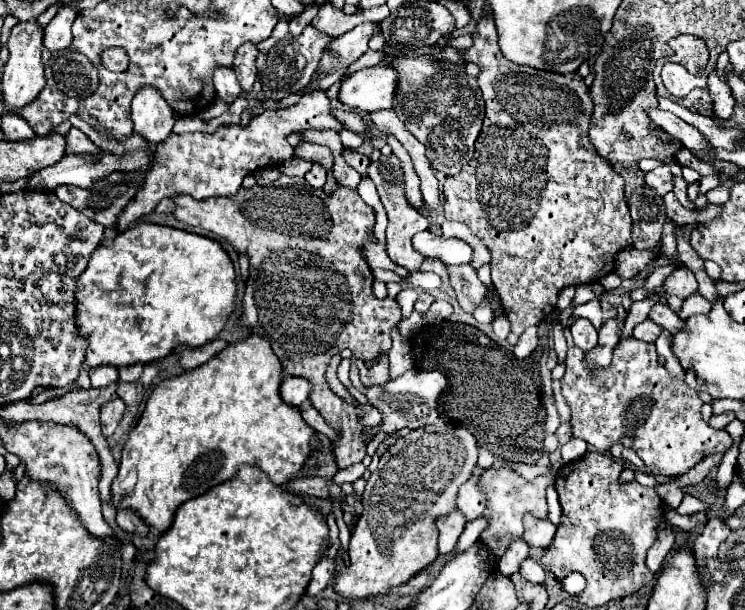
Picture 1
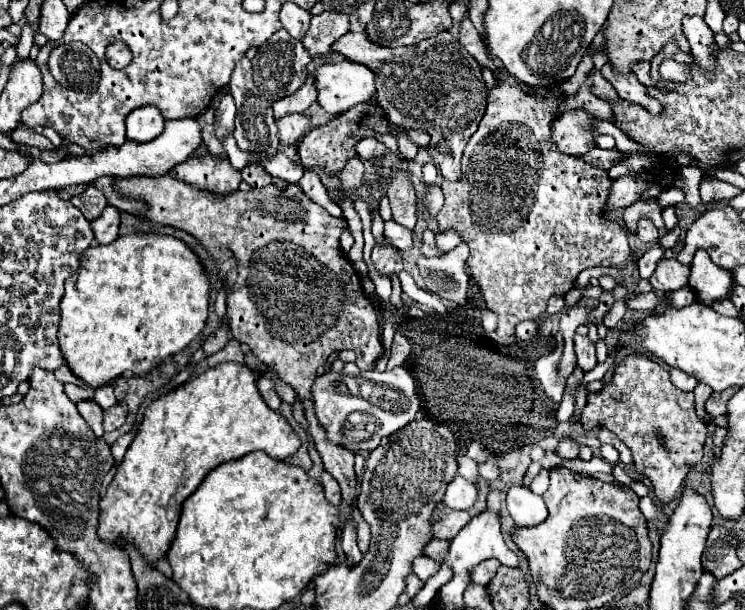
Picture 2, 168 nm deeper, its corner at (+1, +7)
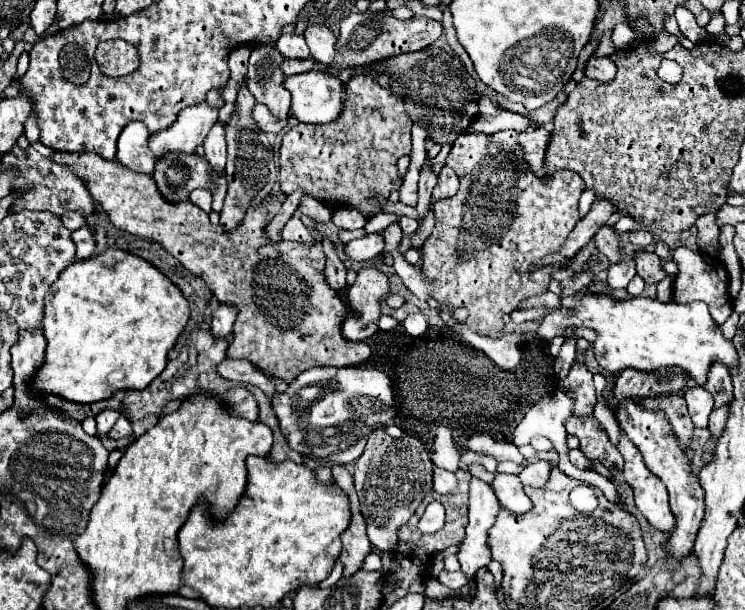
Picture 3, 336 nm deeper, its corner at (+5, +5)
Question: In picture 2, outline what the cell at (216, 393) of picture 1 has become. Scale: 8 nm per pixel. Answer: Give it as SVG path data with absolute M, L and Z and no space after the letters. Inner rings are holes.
M223 362L151 400L105 498L101 498L99 536L103 540L131 540L153 564L165 556L175 538L183 500L199 488L213 468L255 450L263 450L275 460L285 460L299 450L297 432L267 406L257 388L257 378L255 368Z

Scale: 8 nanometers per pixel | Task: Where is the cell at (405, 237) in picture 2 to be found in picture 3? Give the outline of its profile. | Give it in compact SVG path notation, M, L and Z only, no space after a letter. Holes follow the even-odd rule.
M369 234L363 236L359 240L351 240L345 244L345 254L349 256L349 260L355 262L367 262L371 258L375 258L381 250L383 250L383 236L381 234Z

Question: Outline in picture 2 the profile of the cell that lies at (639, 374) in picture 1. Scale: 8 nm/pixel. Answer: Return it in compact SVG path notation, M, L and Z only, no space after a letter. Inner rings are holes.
M641 352L625 356L603 390L589 392L581 424L585 430L607 428L617 434L631 448L637 472L651 480L659 502L669 502L677 494L687 472L701 462L703 444L709 436L707 424L695 414L693 392L675 388L667 368ZM661 438L667 440L663 446Z

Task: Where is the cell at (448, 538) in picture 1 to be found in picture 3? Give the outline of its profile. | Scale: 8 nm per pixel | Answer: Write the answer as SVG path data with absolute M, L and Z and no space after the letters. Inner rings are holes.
M435 468L433 470L433 490L437 494L449 494L449 492L453 492L455 484L457 484L457 480L455 480L453 472L447 472L443 468Z

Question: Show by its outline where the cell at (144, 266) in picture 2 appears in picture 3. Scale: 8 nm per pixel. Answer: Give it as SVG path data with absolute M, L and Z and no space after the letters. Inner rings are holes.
M109 248L99 256L73 262L51 284L51 292L45 298L45 316L41 324L47 340L45 362L31 376L29 390L33 396L55 394L77 404L107 400L119 390L143 390L163 372L167 352L175 346L187 320L189 304L181 290L143 258Z

